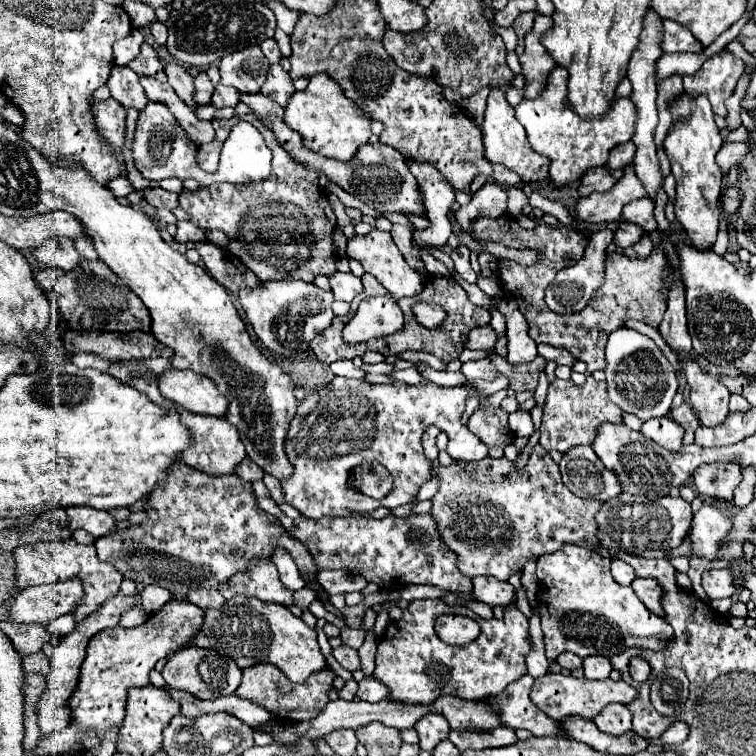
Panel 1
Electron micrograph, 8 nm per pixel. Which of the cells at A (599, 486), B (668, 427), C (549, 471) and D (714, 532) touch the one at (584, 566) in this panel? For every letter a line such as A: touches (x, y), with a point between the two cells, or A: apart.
A: apart
B: apart
C: touches (565, 545)
D: apart

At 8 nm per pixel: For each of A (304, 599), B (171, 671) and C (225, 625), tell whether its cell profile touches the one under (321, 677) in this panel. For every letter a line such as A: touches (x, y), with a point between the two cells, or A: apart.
A: apart
B: touches (240, 682)
C: touches (284, 672)

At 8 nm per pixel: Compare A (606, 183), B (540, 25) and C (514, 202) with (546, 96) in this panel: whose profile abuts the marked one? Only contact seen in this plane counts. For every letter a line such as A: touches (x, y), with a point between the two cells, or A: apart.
A: touches (589, 169)
B: touches (543, 87)
C: apart

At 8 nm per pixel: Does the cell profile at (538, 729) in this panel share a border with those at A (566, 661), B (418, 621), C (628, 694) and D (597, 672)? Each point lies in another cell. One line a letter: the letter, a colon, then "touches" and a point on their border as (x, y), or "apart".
A: apart
B: touches (506, 686)
C: touches (537, 705)
D: apart

